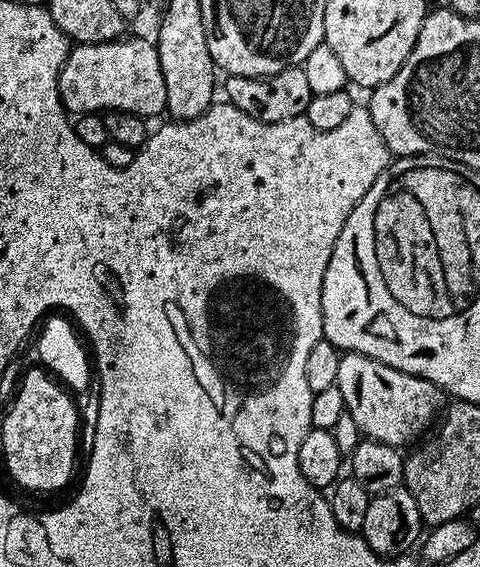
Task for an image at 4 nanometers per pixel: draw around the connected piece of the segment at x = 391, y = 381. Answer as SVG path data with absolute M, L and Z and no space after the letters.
M341 353L335 385L338 392L342 392L346 413L352 417L354 424L358 424L361 435L397 448L404 448L411 438L419 439L419 434L428 425L433 425L432 417L436 413L437 417L442 410L441 387L361 354Z

